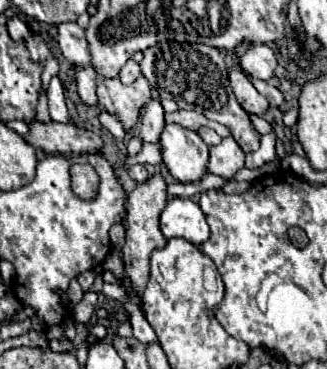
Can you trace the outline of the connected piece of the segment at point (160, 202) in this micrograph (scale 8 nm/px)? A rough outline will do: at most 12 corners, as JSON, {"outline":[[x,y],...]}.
{"outline":[[165,180],[139,184],[125,202],[125,272],[141,296],[149,256],[165,248]]}

